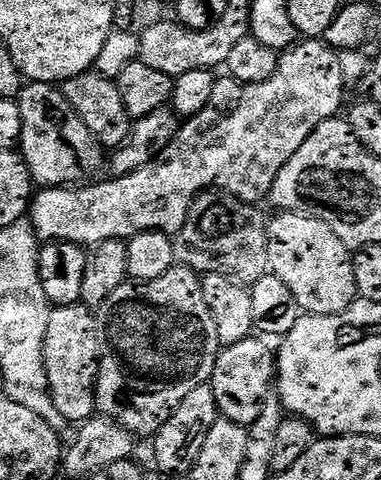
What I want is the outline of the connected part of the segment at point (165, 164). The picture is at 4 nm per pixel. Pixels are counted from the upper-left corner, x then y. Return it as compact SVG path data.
M313 39L306 43L298 44L288 50L284 59L278 60L275 75L271 75L271 79L267 79L262 85L240 85L232 77L222 76L221 81L218 80L211 91L211 99L207 99L207 107L203 107L201 113L196 113L192 119L186 120L184 124L177 130L177 138L170 143L163 153L160 153L154 161L147 163L139 171L129 173L125 177L116 179L108 179L102 185L93 185L97 183L89 183L84 187L41 187L34 192L33 200L30 204L27 214L28 220L33 226L33 232L37 234L42 242L50 241L70 241L82 247L101 246L108 241L128 242L129 238L139 235L140 233L167 233L176 235L185 228L185 220L189 214L189 208L193 206L193 200L200 197L203 191L217 190L224 191L237 197L246 203L256 203L255 201L264 202L269 196L271 187L275 183L275 179L279 175L279 171L283 171L283 167L287 167L287 163L291 159L291 155L295 155L295 151L299 151L299 147L303 147L303 143L311 135L311 131L315 131L315 127L319 127L319 123L330 121L338 116L342 111L341 104L345 101L345 69L341 66L338 50L331 48L325 44L324 40Z

